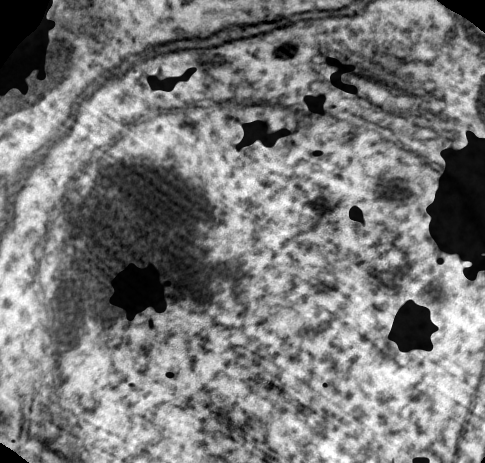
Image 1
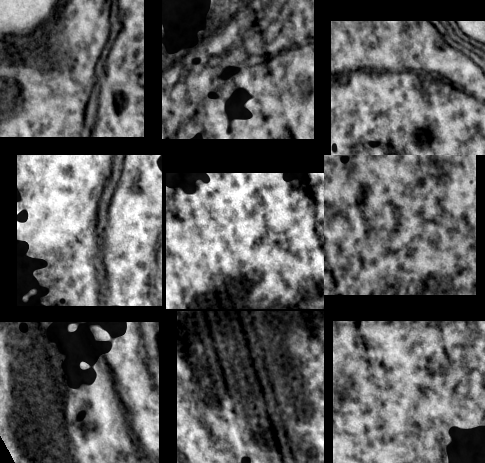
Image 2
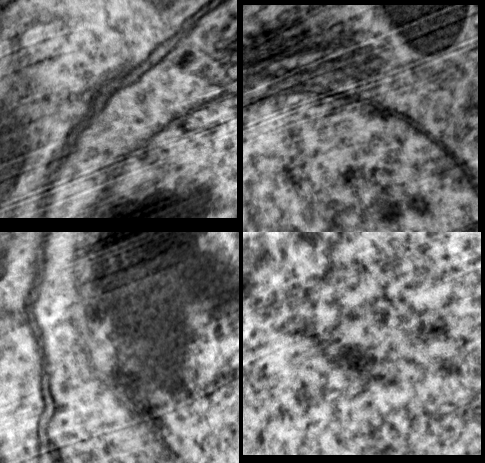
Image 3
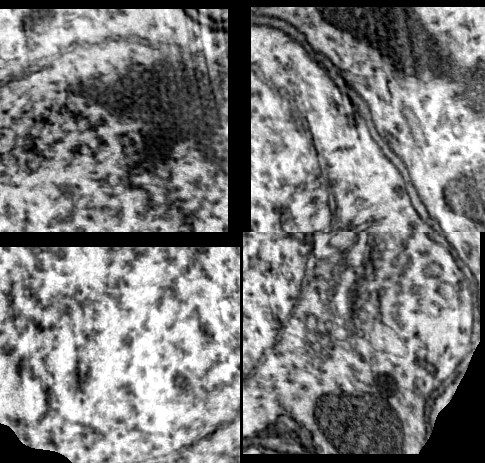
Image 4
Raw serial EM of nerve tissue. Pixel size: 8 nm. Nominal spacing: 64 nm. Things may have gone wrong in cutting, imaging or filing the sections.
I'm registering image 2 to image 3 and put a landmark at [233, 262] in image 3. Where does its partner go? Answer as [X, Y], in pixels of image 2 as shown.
[292, 301]

